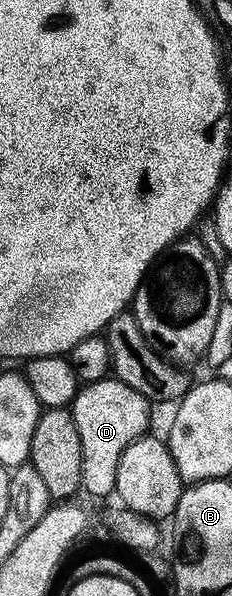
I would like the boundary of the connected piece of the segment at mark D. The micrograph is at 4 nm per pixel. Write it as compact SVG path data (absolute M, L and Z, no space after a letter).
M113 377L85 384L79 390L72 404L72 414L83 449L83 492L87 491L90 495L115 494L116 469L120 465L120 457L124 449L132 445L132 441L141 439L151 430L150 410L150 400L140 397L136 389Z

